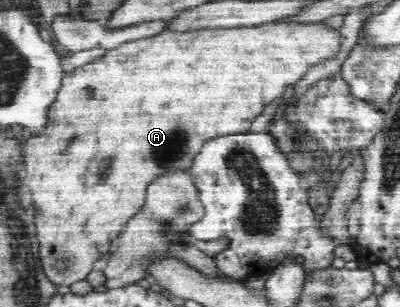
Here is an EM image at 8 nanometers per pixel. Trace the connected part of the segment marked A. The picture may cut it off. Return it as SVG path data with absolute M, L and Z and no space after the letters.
M276 21L261 24L260 26L246 26L246 28L205 28L198 30L187 30L186 32L164 31L152 37L145 37L121 44L119 48L106 52L85 66L66 75L63 79L61 89L57 92L56 100L49 108L49 120L41 133L32 136L22 144L24 164L26 164L26 180L24 186L30 190L32 200L38 208L36 218L36 230L40 240L40 258L46 276L55 285L70 286L75 282L84 280L93 269L96 260L105 258L104 252L110 252L110 242L118 238L118 232L124 228L124 224L138 214L138 210L144 206L146 200L146 186L159 178L158 174L164 175L168 171L189 171L195 156L202 150L207 140L216 138L220 134L238 134L238 130L248 130L252 116L260 116L262 110L278 100L284 90L298 82L312 66L320 65L321 62L336 58L340 52L342 38L340 31L322 22L297 23Z

